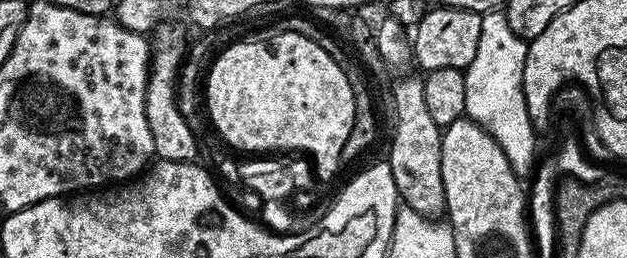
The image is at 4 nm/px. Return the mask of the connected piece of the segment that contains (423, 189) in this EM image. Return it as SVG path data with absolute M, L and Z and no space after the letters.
M422 77L401 79L395 86L395 135L391 138L389 165L402 205L426 218L438 219L447 205L445 184L441 180L442 139L441 127L433 124L425 105Z

